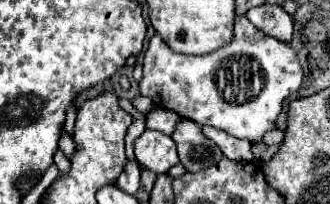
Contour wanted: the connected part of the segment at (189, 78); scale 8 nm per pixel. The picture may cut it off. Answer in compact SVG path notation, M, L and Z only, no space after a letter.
M236 16L232 42L206 56L178 54L170 50L170 46L158 34L152 36L144 56L144 76L140 82L140 92L142 96L150 96L156 106L172 110L200 126L214 126L236 138L244 138L250 144L258 144L264 140L266 132L276 128L284 100L300 88L302 78L304 72L298 56L286 42L264 34L246 16Z

